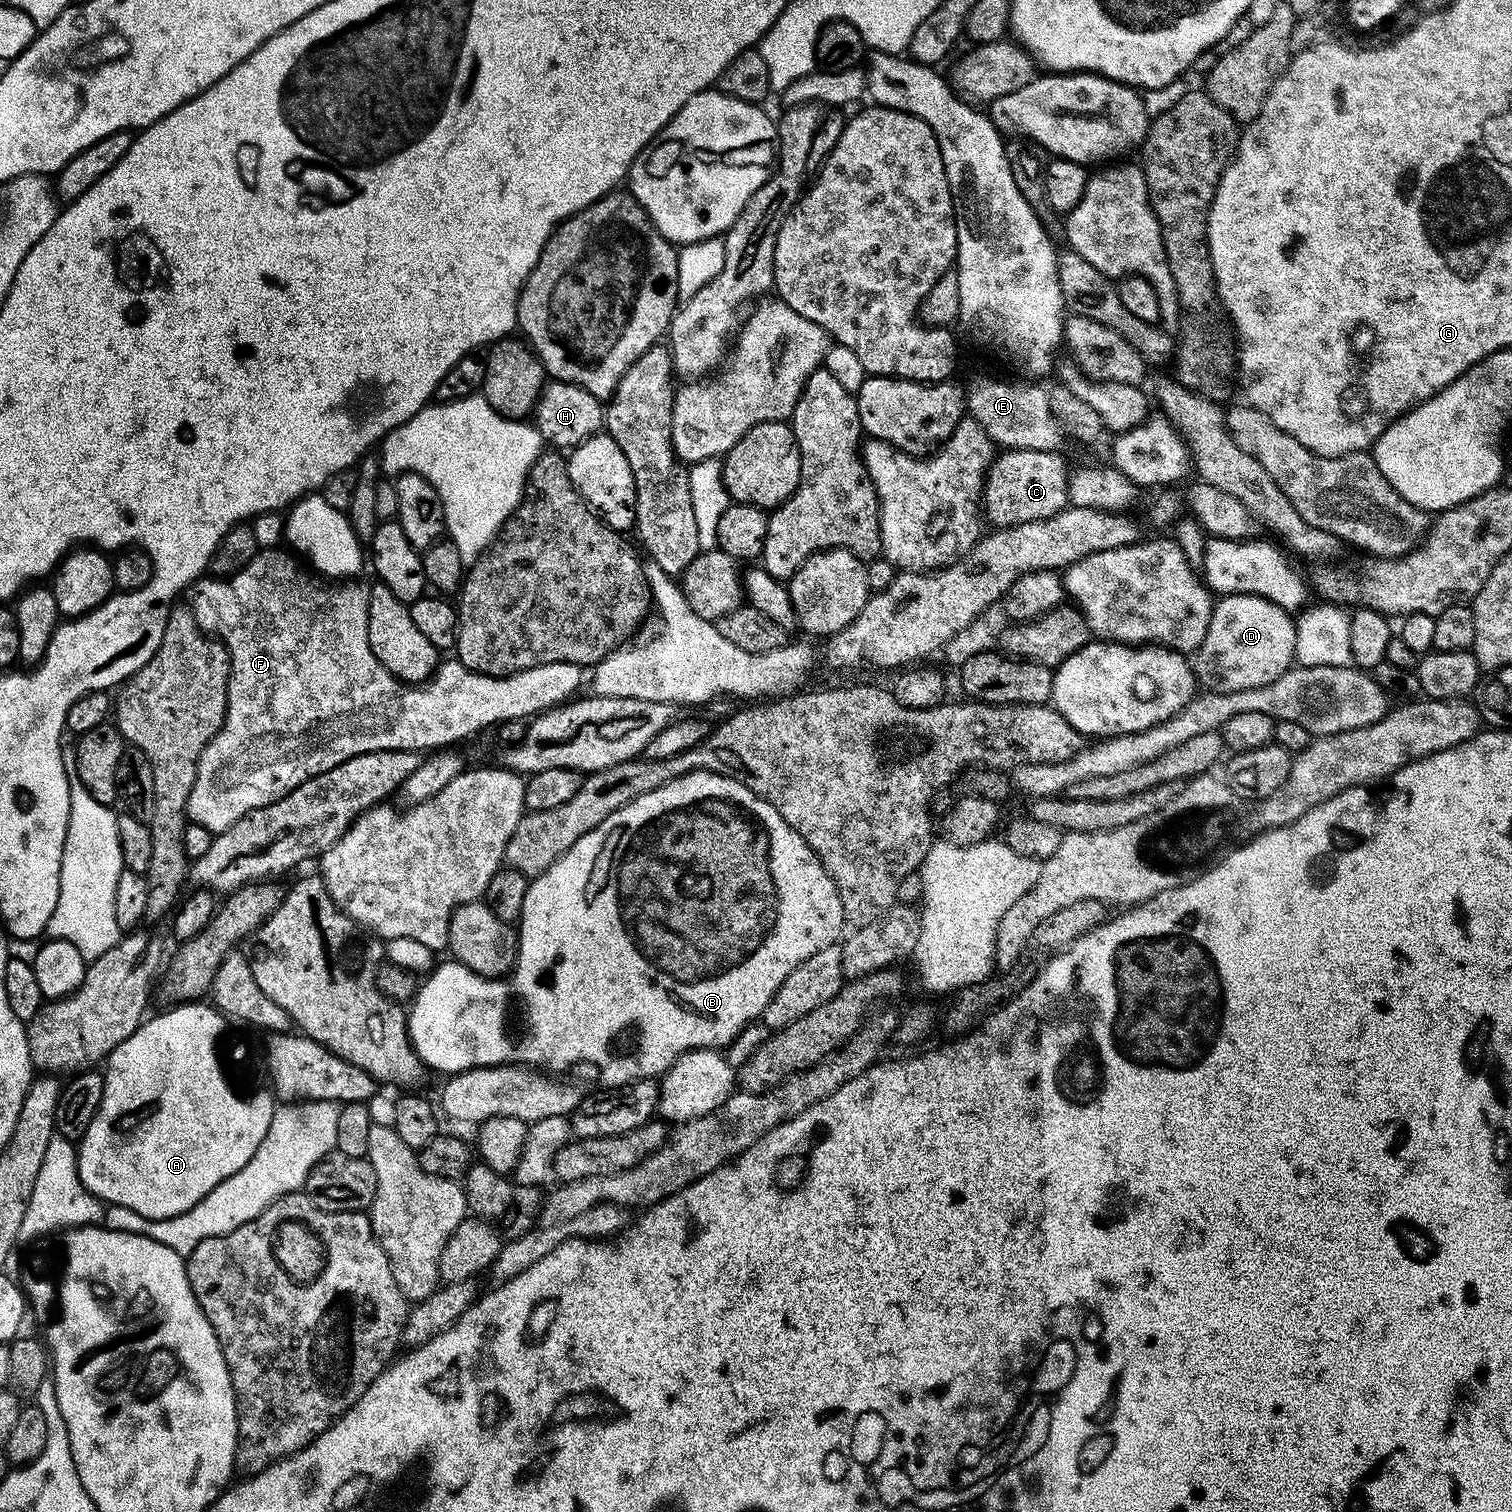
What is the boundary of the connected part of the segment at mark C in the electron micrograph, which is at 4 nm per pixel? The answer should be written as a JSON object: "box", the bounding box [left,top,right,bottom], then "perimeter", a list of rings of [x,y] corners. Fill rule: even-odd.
{"box":[982,448,1070,529],"perimeter":[[[1014,448],[1004,450],[993,459],[992,465],[984,477],[984,491],[982,493],[982,516],[985,521],[992,523],[993,529],[1009,528],[1022,522],[1045,520],[1062,509],[1069,507],[1068,503],[1068,478],[1070,467],[1060,457],[1059,451],[1043,452],[1029,448]]]}

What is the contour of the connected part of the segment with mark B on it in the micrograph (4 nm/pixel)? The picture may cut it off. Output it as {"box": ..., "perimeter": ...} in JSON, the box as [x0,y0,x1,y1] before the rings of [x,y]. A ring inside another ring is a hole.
{"box":[407,772,846,1089],"perimeter":[[[691,772],[674,782],[670,782],[666,786],[662,786],[658,790],[650,790],[650,794],[642,794],[638,798],[634,798],[626,806],[614,810],[614,814],[610,814],[606,818],[606,822],[602,822],[602,826],[594,826],[594,830],[590,830],[590,834],[582,834],[582,838],[578,838],[578,842],[574,842],[574,846],[570,846],[570,850],[566,850],[566,854],[558,857],[543,874],[535,877],[529,883],[526,890],[526,902],[522,902],[522,914],[518,921],[517,957],[515,964],[507,975],[503,978],[492,979],[486,976],[479,976],[479,974],[475,973],[474,970],[468,969],[464,964],[457,962],[449,962],[450,964],[437,963],[427,977],[429,980],[425,984],[423,981],[417,987],[416,995],[410,1004],[412,1009],[410,1007],[407,1009],[408,1036],[412,1039],[412,1049],[420,1056],[420,1060],[429,1069],[433,1068],[436,1072],[444,1072],[443,1074],[465,1072],[471,1068],[494,1068],[501,1064],[531,1066],[536,1070],[549,1068],[549,1070],[544,1070],[552,1074],[560,1074],[556,1072],[564,1072],[571,1064],[580,1064],[585,1060],[588,1064],[597,1064],[600,1067],[600,1080],[604,1083],[601,1085],[605,1089],[621,1088],[623,1084],[629,1084],[635,1080],[659,1077],[667,1072],[672,1067],[672,1064],[685,1052],[696,1049],[723,1049],[747,1024],[759,1021],[763,1017],[770,998],[774,998],[778,986],[782,986],[782,982],[786,982],[786,974],[790,974],[790,970],[794,970],[794,966],[806,962],[806,958],[810,958],[810,954],[818,954],[818,950],[826,950],[826,946],[837,943],[841,939],[840,931],[843,928],[846,928],[846,921],[844,919],[844,911],[842,910],[842,902],[838,898],[838,890],[834,886],[834,882],[826,874],[822,862],[812,853],[810,846],[806,846],[806,842],[802,837],[790,826],[786,826],[782,814],[778,814],[778,810],[774,810],[774,806],[770,806],[770,802],[758,798],[746,786],[742,786],[742,782],[738,782],[734,778],[726,778],[713,772]],[[620,1028],[624,1028],[624,1044],[620,1044],[620,1040],[616,1040],[616,1036],[620,1036]]]}

